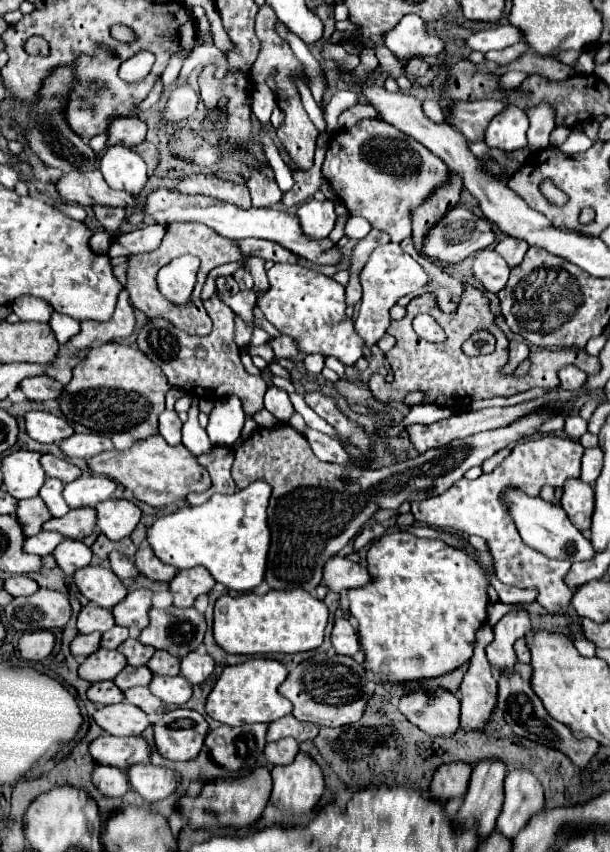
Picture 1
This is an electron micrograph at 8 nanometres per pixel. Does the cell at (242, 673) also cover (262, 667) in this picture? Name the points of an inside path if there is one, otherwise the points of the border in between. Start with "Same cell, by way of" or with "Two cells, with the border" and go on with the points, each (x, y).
Same cell, by way of (245, 670)

